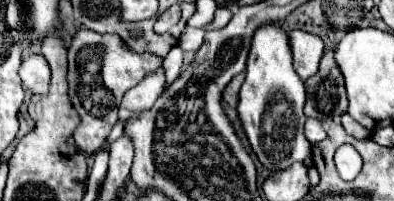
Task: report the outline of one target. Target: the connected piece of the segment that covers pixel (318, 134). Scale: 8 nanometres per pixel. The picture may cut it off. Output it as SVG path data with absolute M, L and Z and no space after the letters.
M307 119L307 123L305 123L305 137L311 141L311 143L319 143L319 141L323 141L325 139L325 135L327 135L327 131L325 131L325 125L319 121L319 119Z

